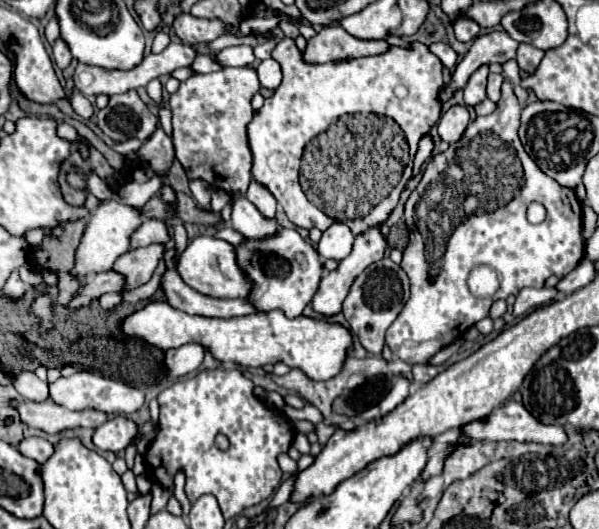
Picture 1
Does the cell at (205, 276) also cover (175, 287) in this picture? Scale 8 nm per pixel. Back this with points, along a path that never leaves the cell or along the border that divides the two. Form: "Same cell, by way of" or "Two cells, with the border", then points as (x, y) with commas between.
Two cells, with the border (178, 270), (181, 279), (203, 295), (223, 299), (249, 299)

